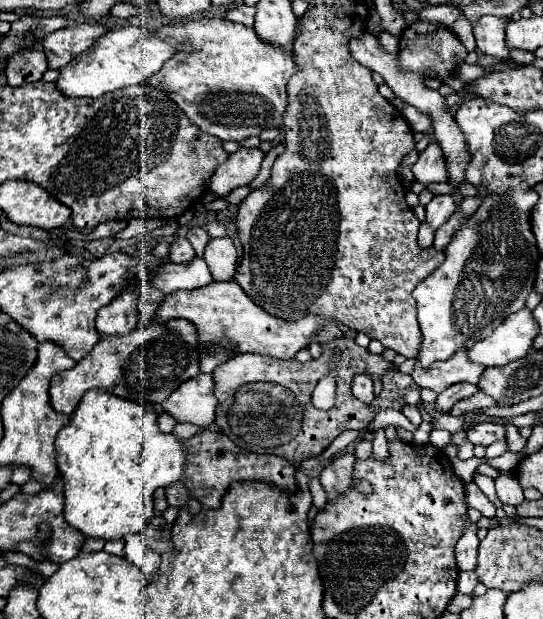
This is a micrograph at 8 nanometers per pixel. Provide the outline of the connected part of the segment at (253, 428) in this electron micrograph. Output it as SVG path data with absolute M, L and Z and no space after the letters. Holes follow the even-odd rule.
M346 337L330 341L322 347L322 357L308 363L298 363L296 359L280 361L274 357L244 353L216 367L216 371L212 371L212 379L214 395L218 399L216 425L220 427L220 431L246 451L254 451L256 455L270 453L290 463L302 463L306 459L322 455L324 449L342 431L366 431L368 423L374 417L374 411L370 409L370 405L352 397L350 381L356 373L374 373L374 377L382 377L388 367L396 367L384 361L382 355L372 355L368 353L368 349L358 347L352 339ZM336 351L340 351L338 361L334 355ZM330 373L336 377L336 405L330 411L320 411L312 405L312 391L316 383ZM248 383L280 385L286 387L292 397L276 397L276 387L248 387Z

